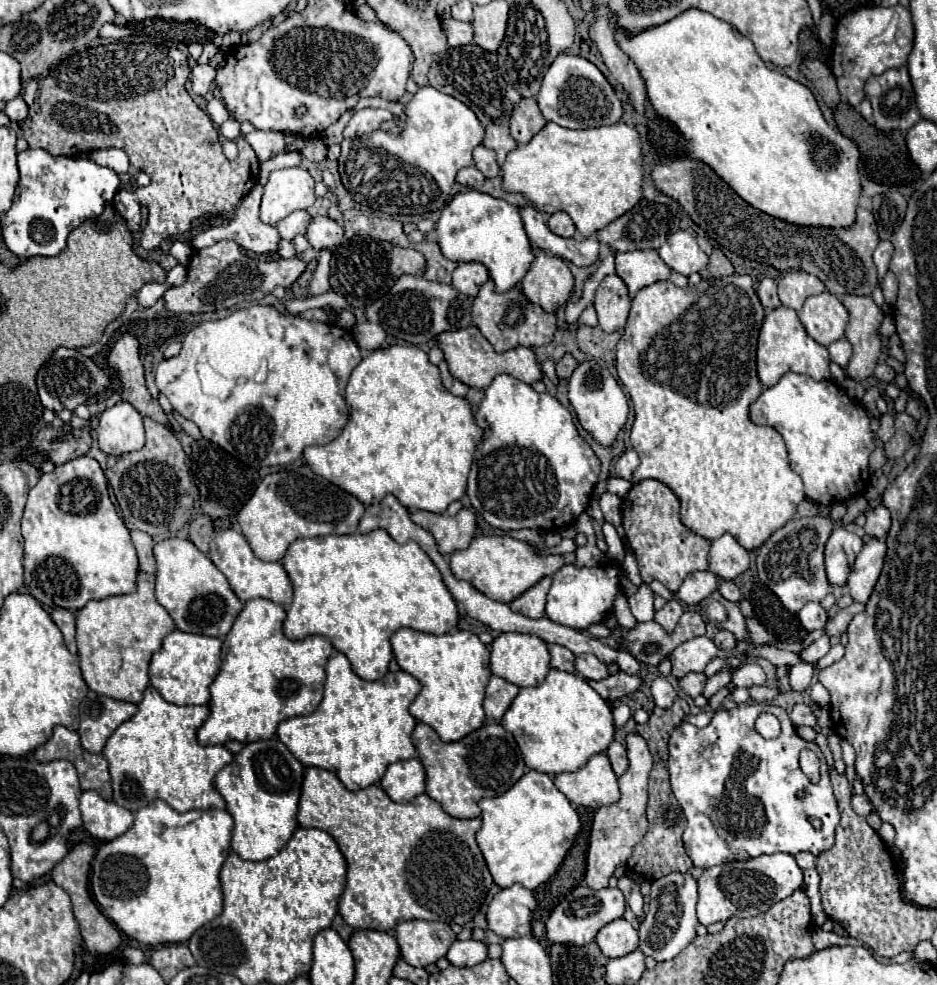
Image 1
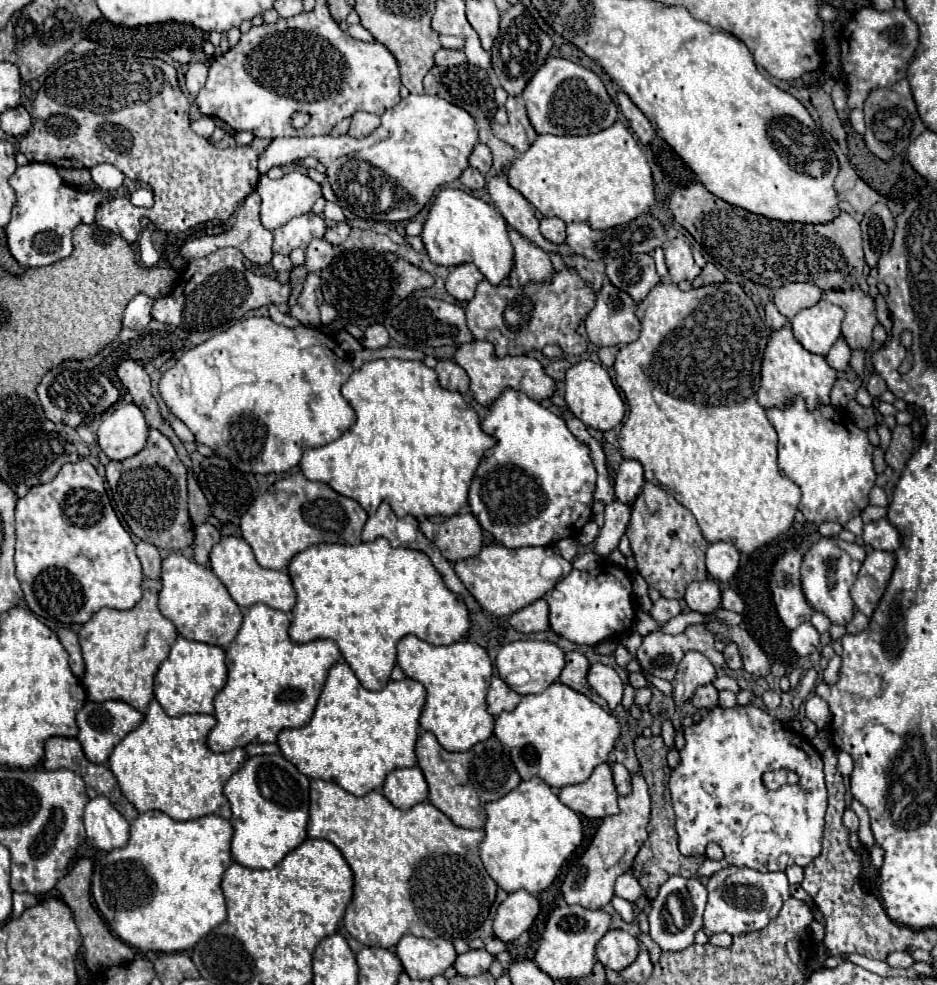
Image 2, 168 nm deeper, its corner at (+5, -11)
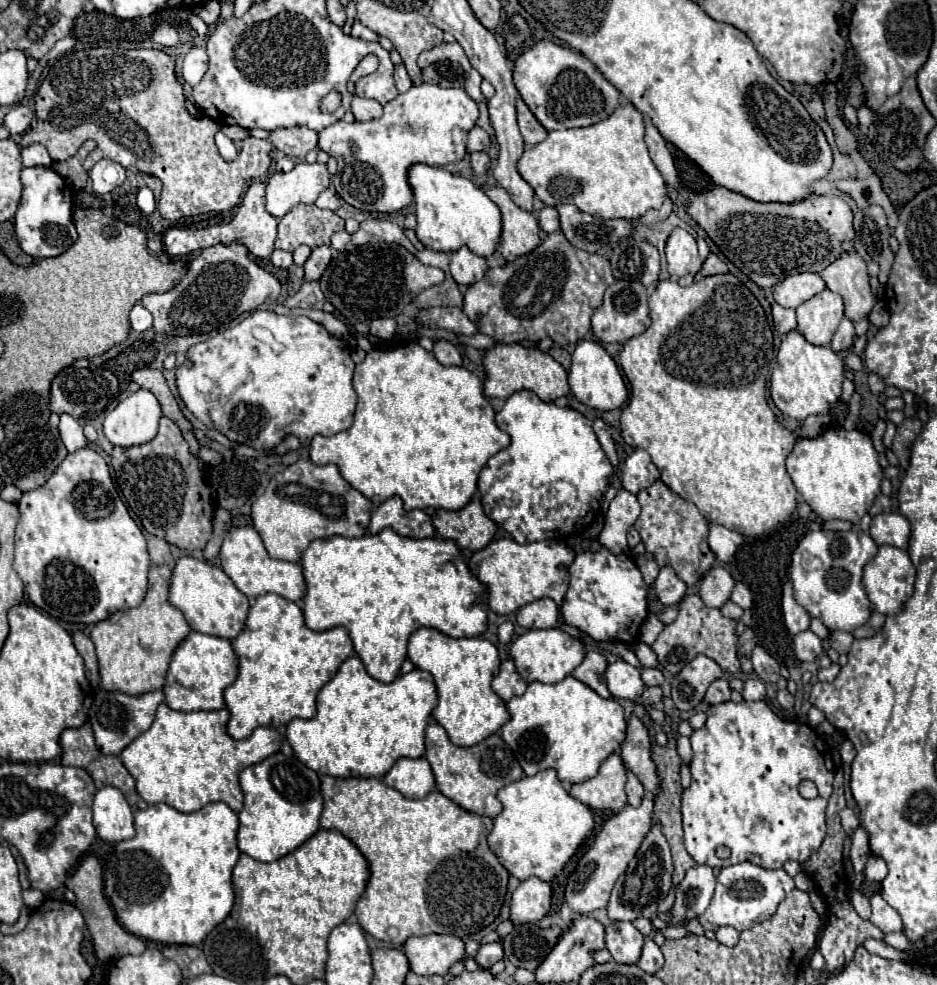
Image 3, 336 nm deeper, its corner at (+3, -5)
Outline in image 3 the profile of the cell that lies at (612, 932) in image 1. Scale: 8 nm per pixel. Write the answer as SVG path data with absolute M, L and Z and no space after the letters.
M616 921L606 927L606 949L622 965L636 963L644 945L642 933L630 921Z

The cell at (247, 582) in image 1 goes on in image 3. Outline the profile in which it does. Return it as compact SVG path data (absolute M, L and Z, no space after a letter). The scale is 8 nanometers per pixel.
M234 527L226 533L222 547L220 547L220 563L222 563L224 573L236 585L236 589L240 589L246 597L276 593L284 599L294 601L294 603L304 597L306 583L304 583L304 577L302 577L302 567L298 563L272 559L266 553L260 535L252 527Z

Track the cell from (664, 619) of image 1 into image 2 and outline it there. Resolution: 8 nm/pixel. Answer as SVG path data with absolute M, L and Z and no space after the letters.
M660 597L650 611L650 615L654 617L656 623L666 623L672 617L676 617L678 613L680 613L680 601L678 599L664 599L664 597Z

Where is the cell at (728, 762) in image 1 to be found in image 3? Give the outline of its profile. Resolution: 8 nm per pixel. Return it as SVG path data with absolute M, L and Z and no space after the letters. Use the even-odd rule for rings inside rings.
M724 701L708 709L708 721L690 737L694 757L690 761L692 783L682 793L682 825L686 851L700 865L714 869L724 867L716 857L716 847L726 845L732 855L730 863L750 861L766 869L780 869L788 859L804 863L816 853L826 837L826 805L832 793L834 763L830 747L818 733L804 723L780 719L764 701ZM802 779L812 779L818 787L816 799L804 799L798 793Z

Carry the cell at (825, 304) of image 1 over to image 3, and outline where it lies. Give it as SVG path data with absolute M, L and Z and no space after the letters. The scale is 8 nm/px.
M830 289L818 293L796 309L798 331L812 345L830 345L840 319L844 317L842 297Z

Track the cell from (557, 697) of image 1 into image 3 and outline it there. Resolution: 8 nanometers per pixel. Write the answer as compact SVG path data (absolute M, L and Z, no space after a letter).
M568 675L566 679L544 685L544 683L530 683L526 693L522 697L512 697L506 705L510 713L510 721L506 721L500 729L502 739L510 745L514 751L520 767L526 775L536 775L544 769L554 769L558 773L558 779L564 783L582 783L586 779L592 779L598 773L600 763L612 755L616 749L620 749L624 737L626 737L626 717L618 701L614 699L602 699L594 689L584 685L582 681Z

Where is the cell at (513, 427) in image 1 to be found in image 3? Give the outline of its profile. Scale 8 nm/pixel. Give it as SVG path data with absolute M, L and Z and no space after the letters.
M522 389L522 391L516 391L514 395L510 395L504 403L504 407L496 413L496 425L506 431L510 435L510 445L502 451L498 451L496 455L492 455L488 459L488 465L482 469L480 477L478 477L478 491L480 491L480 499L482 499L482 505L484 505L484 513L500 527L504 527L514 541L518 543L532 543L532 541L544 541L544 539L556 539L556 541L566 541L568 537L572 535L582 535L590 523L596 519L598 515L598 507L600 507L600 499L602 495L606 493L608 489L608 475L612 473L612 467L610 467L610 461L608 457L604 455L596 435L594 435L594 429L592 429L592 421L588 417L584 417L582 413L574 411L574 409L562 409L562 407L556 407L554 403L546 403L542 399L538 399L538 395L534 391L528 391L528 389Z

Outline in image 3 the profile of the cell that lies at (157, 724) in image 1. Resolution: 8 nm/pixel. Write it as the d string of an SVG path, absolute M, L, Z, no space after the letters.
M162 703L150 729L120 753L120 761L134 777L140 797L150 805L166 803L182 813L194 813L208 803L222 801L238 813L242 809L238 773L276 753L280 735L274 729L258 727L248 739L236 741L226 733L228 717L226 709L182 713Z

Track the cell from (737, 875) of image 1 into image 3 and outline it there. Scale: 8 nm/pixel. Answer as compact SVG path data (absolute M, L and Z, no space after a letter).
M750 861L722 867L716 877L716 893L706 909L706 913L698 919L704 929L716 931L722 925L730 925L736 931L750 929L766 919L770 919L784 897L794 889L794 879L784 869L764 869Z

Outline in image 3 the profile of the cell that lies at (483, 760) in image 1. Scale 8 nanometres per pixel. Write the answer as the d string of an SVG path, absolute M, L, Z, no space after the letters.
M430 723L426 727L426 759L434 771L436 785L442 795L446 795L468 813L484 815L490 819L502 811L502 805L496 799L496 791L522 777L522 769L512 749L500 735L490 735L472 747L456 747L450 743L444 727L438 723Z

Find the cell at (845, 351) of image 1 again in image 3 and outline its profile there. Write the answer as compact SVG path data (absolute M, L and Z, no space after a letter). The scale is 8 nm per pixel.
M844 317L840 327L838 327L838 331L836 331L836 335L834 335L834 339L832 339L832 343L830 343L830 349L836 351L836 353L846 353L852 347L854 339L856 339L854 325L852 325L850 319Z

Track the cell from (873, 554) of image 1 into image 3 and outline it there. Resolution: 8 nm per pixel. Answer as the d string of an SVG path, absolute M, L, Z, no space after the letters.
M880 545L876 557L864 567L862 585L864 585L866 595L876 611L880 611L884 615L894 615L902 609L906 597L910 597L915 578L916 569L914 569L914 565L904 549L898 549L892 545Z

